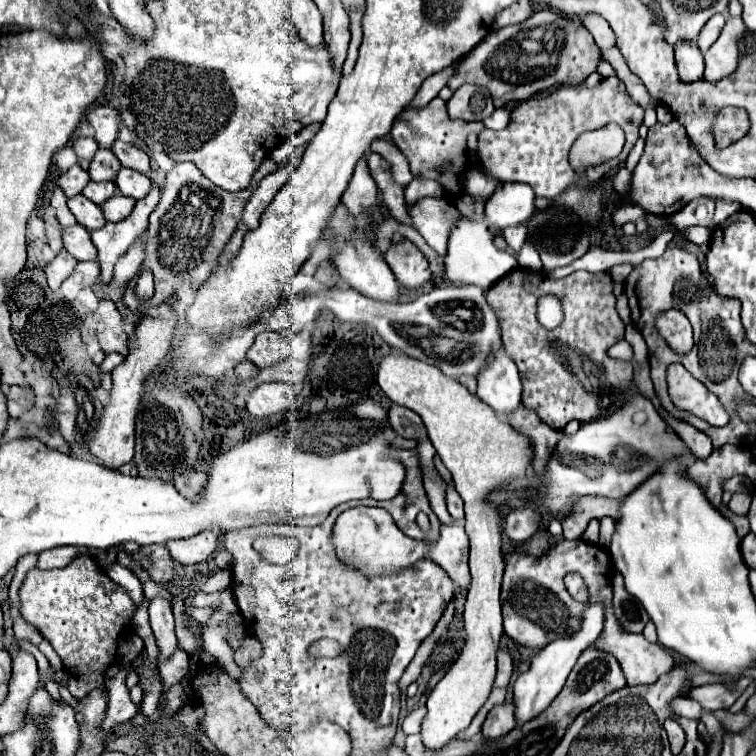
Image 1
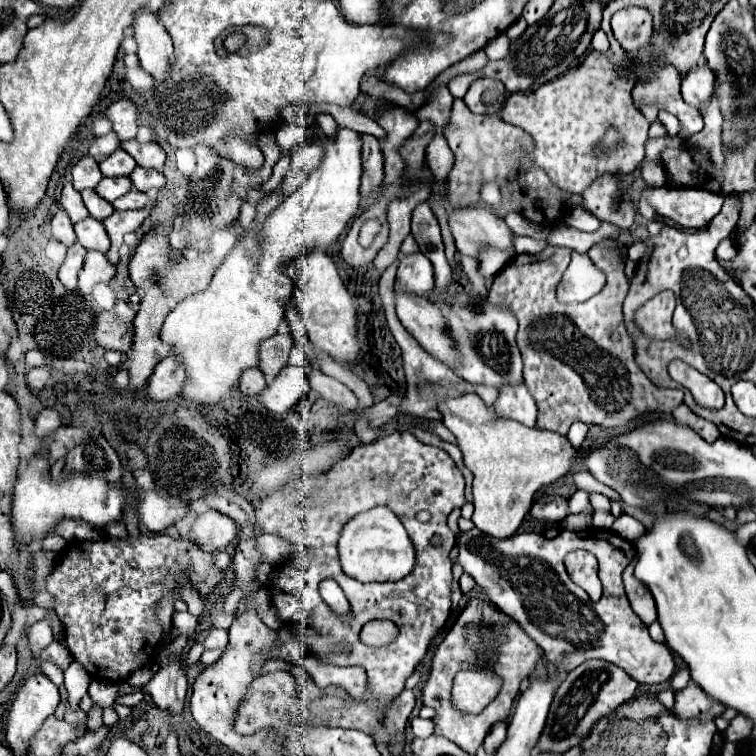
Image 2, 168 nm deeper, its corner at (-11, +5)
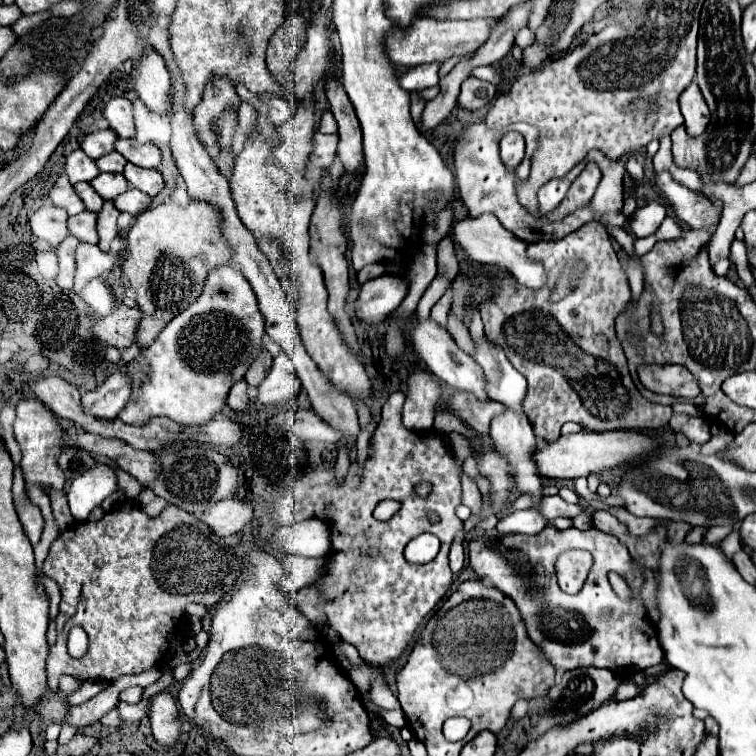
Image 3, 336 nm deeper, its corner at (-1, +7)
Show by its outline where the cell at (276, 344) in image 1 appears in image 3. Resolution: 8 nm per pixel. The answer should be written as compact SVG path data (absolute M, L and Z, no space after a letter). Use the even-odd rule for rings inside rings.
M261 347L261 353L257 355L257 359L253 361L253 365L249 367L249 371L245 375L245 381L249 385L259 385L261 379L265 379L265 375L269 373L271 363L273 363L273 355L267 351L267 347Z

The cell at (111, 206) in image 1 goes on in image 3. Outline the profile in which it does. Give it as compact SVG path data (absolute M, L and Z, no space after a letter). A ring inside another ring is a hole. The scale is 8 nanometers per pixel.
M129 189L123 195L119 195L117 199L113 199L113 203L115 203L115 207L119 211L127 211L131 215L139 215L141 211L145 211L149 207L151 197L147 193L143 193L143 191L139 191L139 189Z

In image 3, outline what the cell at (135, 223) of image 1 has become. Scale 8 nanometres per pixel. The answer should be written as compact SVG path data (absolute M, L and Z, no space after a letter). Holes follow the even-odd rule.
M105 201L103 209L97 215L97 231L99 231L99 239L101 239L99 241L101 251L109 251L111 241L119 235L117 217L119 217L119 211L115 209L115 205L111 201Z

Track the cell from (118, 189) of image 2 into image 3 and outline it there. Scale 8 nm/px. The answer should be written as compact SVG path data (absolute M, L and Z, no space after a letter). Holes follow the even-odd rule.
M99 173L91 187L103 197L103 199L115 199L117 195L125 193L129 189L129 183L123 179L123 173Z

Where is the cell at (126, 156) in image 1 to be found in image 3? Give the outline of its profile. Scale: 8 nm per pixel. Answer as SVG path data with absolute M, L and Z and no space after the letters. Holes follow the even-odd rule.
M117 139L115 151L119 151L129 163L155 169L161 161L161 151L153 143L137 143L135 139Z

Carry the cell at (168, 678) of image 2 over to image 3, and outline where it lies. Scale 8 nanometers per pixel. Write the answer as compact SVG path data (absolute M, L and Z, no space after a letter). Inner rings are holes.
M161 691L149 699L149 721L157 743L171 745L177 741L181 723L175 699L169 691Z

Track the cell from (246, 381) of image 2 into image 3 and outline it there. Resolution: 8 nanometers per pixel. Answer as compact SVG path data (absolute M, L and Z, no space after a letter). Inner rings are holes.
M241 379L231 391L229 391L229 397L227 397L227 405L235 411L243 411L247 407L247 381Z

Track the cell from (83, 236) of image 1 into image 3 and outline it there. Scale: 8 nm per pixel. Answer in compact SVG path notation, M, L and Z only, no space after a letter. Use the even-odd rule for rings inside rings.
M83 211L75 217L69 217L67 219L67 227L69 227L69 233L73 237L77 237L79 241L83 243L99 243L99 237L97 237L97 229L95 229L95 221L97 221L97 213L89 213L89 211Z

